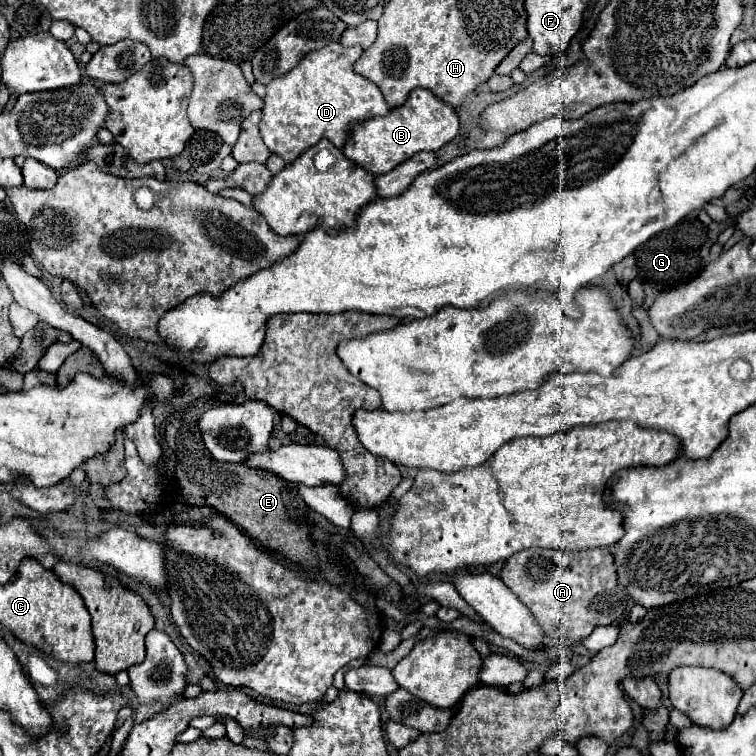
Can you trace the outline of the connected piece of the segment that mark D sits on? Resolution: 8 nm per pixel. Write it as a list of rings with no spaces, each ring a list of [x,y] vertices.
[[[330,43],[324,49],[312,51],[292,71],[266,85],[260,133],[272,153],[280,155],[286,163],[292,163],[322,137],[342,149],[354,123],[392,111],[380,89],[354,71],[354,63],[362,51],[364,49],[358,45],[344,47],[340,43]]]

